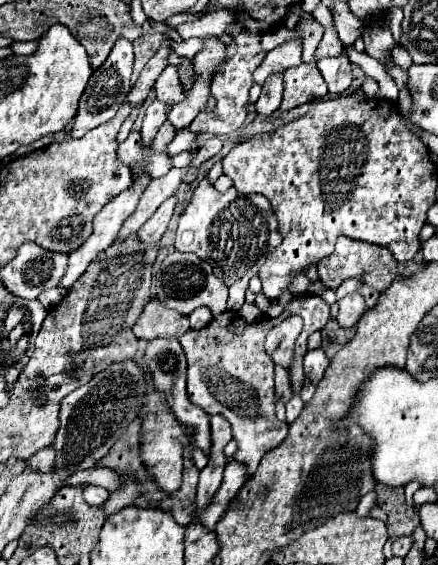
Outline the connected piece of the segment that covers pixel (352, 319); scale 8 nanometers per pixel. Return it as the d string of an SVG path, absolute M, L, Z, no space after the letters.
M351 293L347 297L343 297L339 301L339 315L337 315L337 321L341 327L349 329L349 327L355 327L357 321L361 319L361 315L367 311L367 305L365 305L365 299L361 293Z

